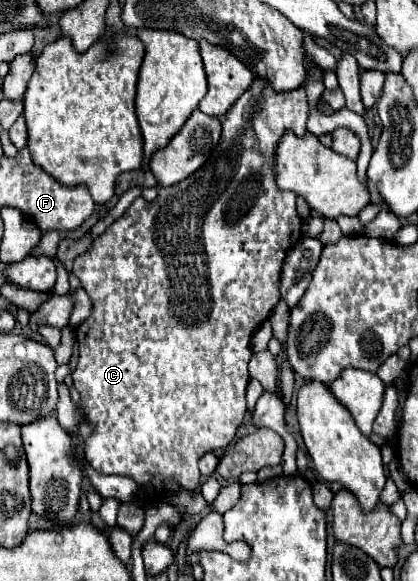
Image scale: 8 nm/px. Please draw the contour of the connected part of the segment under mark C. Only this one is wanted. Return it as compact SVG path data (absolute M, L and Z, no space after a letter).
M254 77L252 85L244 95L238 97L234 107L222 117L222 137L210 159L186 181L180 181L170 187L160 187L158 197L154 201L144 201L138 197L128 211L114 221L104 235L96 237L92 247L78 255L74 259L74 275L82 281L84 291L90 295L94 303L92 315L76 327L76 339L80 349L78 365L72 373L74 387L78 389L82 403L86 405L86 421L96 429L92 437L86 439L84 453L88 463L106 475L128 475L138 481L138 485L144 489L146 499L160 501L164 497L162 483L168 477L174 477L180 481L180 485L188 491L194 491L200 485L200 471L198 471L198 459L204 453L224 449L232 443L238 427L242 425L242 419L246 415L246 387L250 381L248 373L248 361L252 357L250 339L258 323L266 321L280 301L278 291L278 277L282 263L286 259L286 253L290 247L294 247L292 239L302 239L302 219L296 211L296 195L290 191L282 191L276 185L274 175L274 149L278 147L282 135L286 131L292 131L294 135L302 137L306 135L306 121L310 115L310 103L306 97L304 87L296 87L294 91L274 91L272 83L262 77Z

